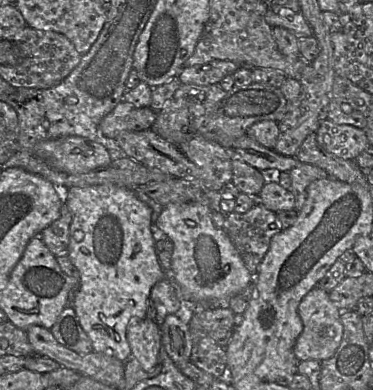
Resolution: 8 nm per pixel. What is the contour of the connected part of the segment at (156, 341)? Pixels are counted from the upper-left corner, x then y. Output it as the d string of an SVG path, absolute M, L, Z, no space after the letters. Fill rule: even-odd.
M149 318L131 321L127 330L127 339L135 358L143 370L151 371L159 365L161 348L160 326Z

